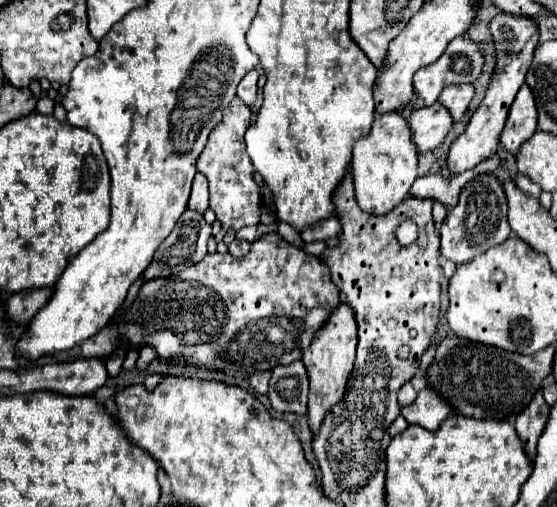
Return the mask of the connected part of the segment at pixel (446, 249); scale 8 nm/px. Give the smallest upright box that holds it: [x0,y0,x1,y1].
[440,174,512,266]

